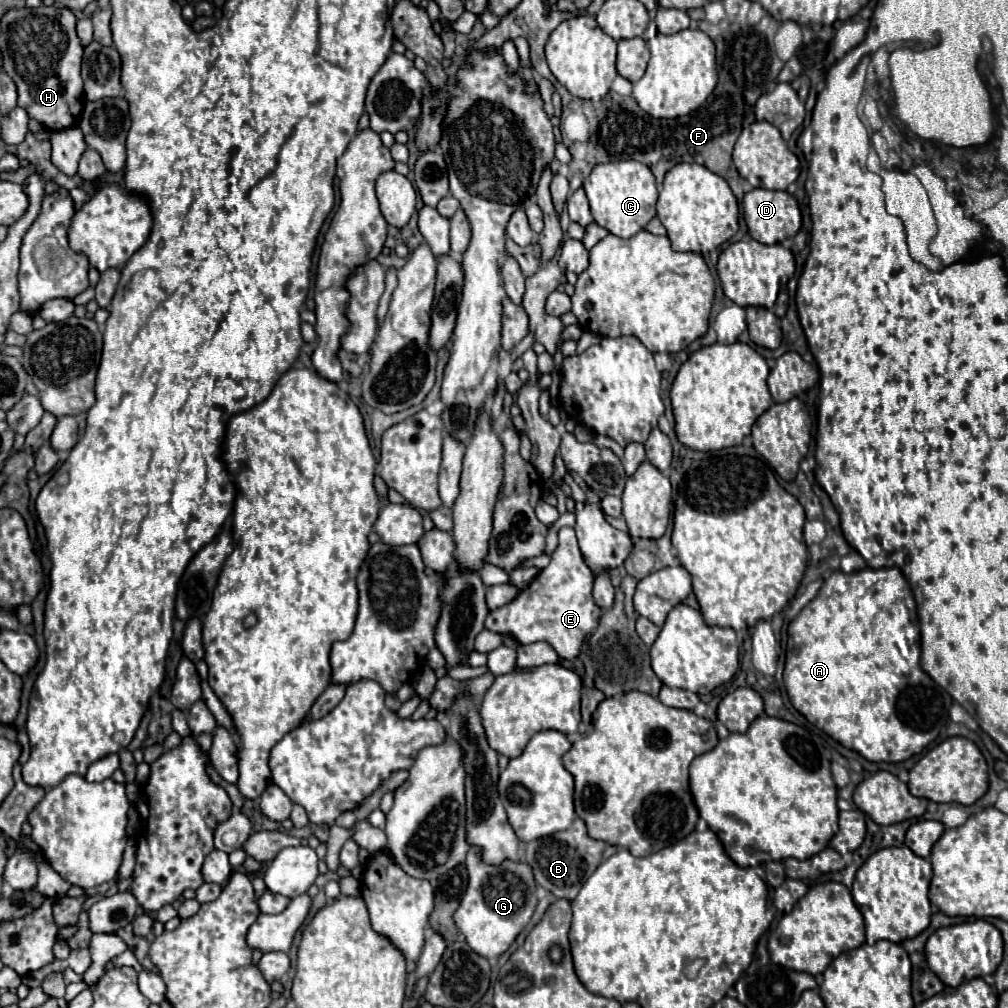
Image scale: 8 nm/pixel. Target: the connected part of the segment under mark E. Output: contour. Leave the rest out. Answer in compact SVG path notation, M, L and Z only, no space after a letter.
M559 530L559 546L551 554L549 566L543 568L535 580L517 594L513 602L493 610L485 620L485 628L507 634L519 644L533 644L543 640L551 644L561 658L573 660L579 656L585 636L597 628L601 618L601 608L595 604L591 588L593 572L589 566L585 566L581 550L567 550L567 542L561 542Z

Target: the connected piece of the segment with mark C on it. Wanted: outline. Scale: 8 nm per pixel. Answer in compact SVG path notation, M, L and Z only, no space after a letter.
M637 160L597 164L591 170L591 174L585 178L583 188L587 192L595 222L619 238L631 238L633 234L643 230L645 224L657 214L655 212L657 186L653 172Z

